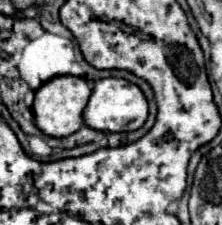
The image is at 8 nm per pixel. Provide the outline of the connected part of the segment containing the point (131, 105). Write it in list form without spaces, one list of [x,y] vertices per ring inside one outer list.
[[[104,78],[98,80],[92,88],[90,100],[82,112],[84,122],[100,132],[130,132],[130,130],[138,130],[148,116],[148,102],[142,94],[142,90],[122,78]]]

